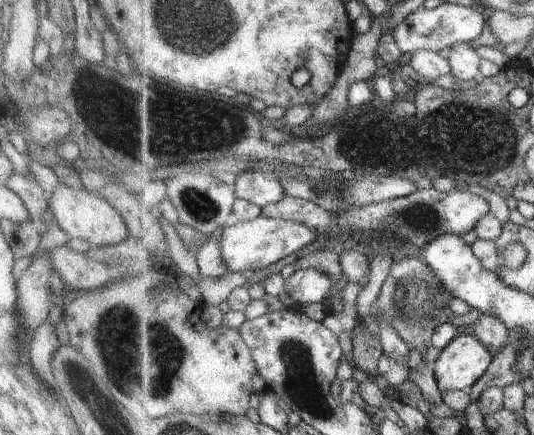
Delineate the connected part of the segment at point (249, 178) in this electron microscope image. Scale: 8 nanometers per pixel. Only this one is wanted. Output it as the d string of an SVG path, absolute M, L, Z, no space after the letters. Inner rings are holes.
M247 169L235 179L237 198L264 208L286 196L285 188L279 180L269 179L261 170Z

